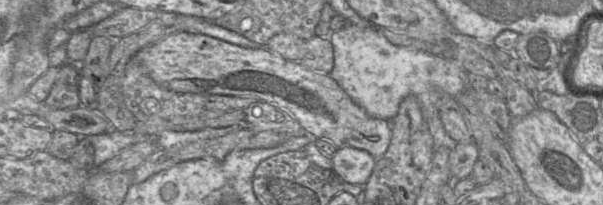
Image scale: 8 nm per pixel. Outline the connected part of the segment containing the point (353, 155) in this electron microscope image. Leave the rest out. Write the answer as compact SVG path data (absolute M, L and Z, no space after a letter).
M350 146L337 148L331 158L332 170L344 182L359 186L365 186L377 161L369 152Z

